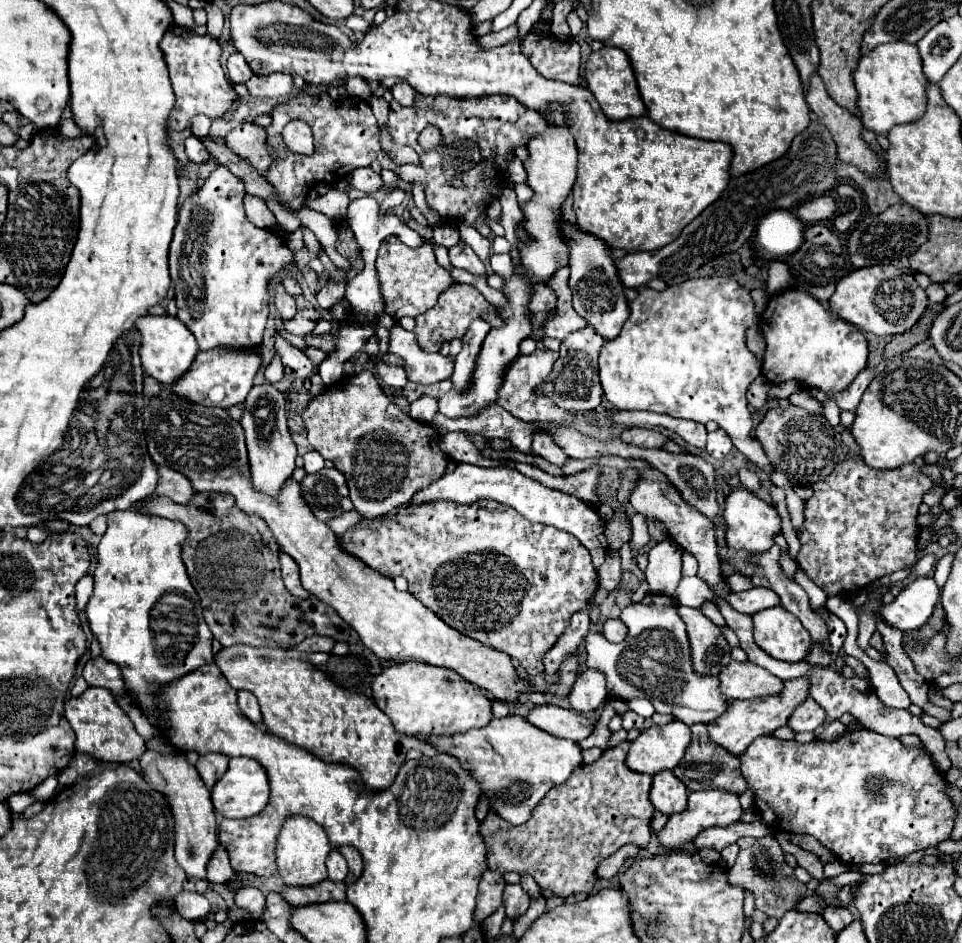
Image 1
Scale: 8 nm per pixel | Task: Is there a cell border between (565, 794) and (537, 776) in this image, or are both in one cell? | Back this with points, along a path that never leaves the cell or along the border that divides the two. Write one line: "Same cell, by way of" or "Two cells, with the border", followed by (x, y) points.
Two cells, with the border (502, 818), (513, 826), (524, 824), (532, 814), (533, 808), (555, 786), (566, 782), (571, 777), (571, 774), (584, 764)

